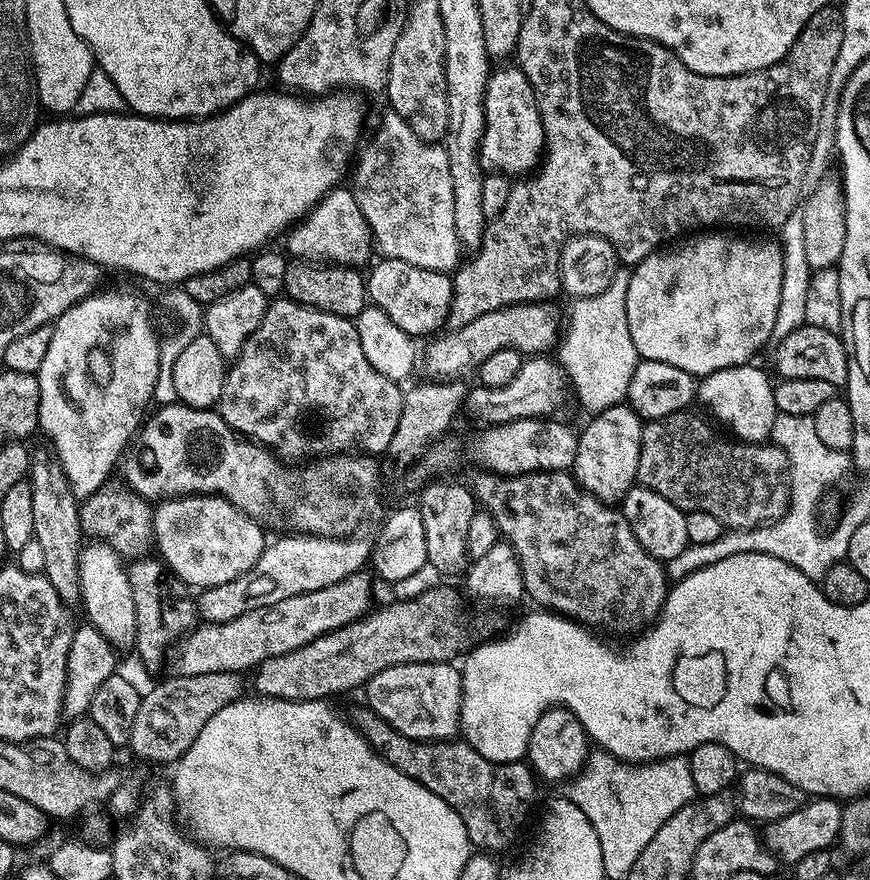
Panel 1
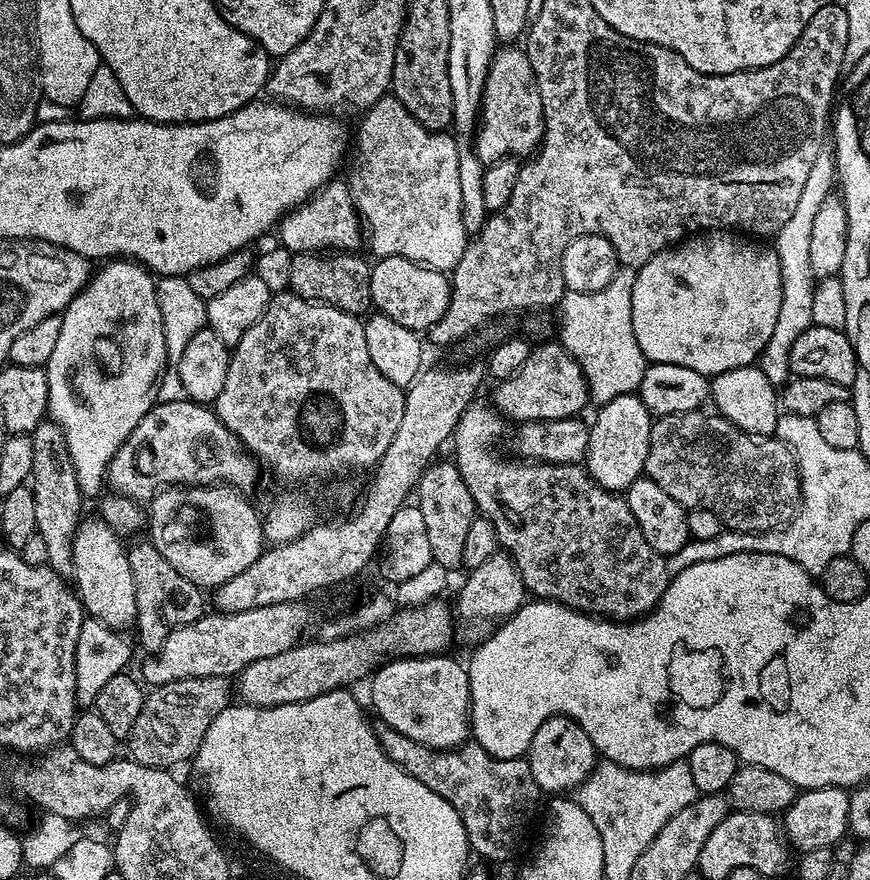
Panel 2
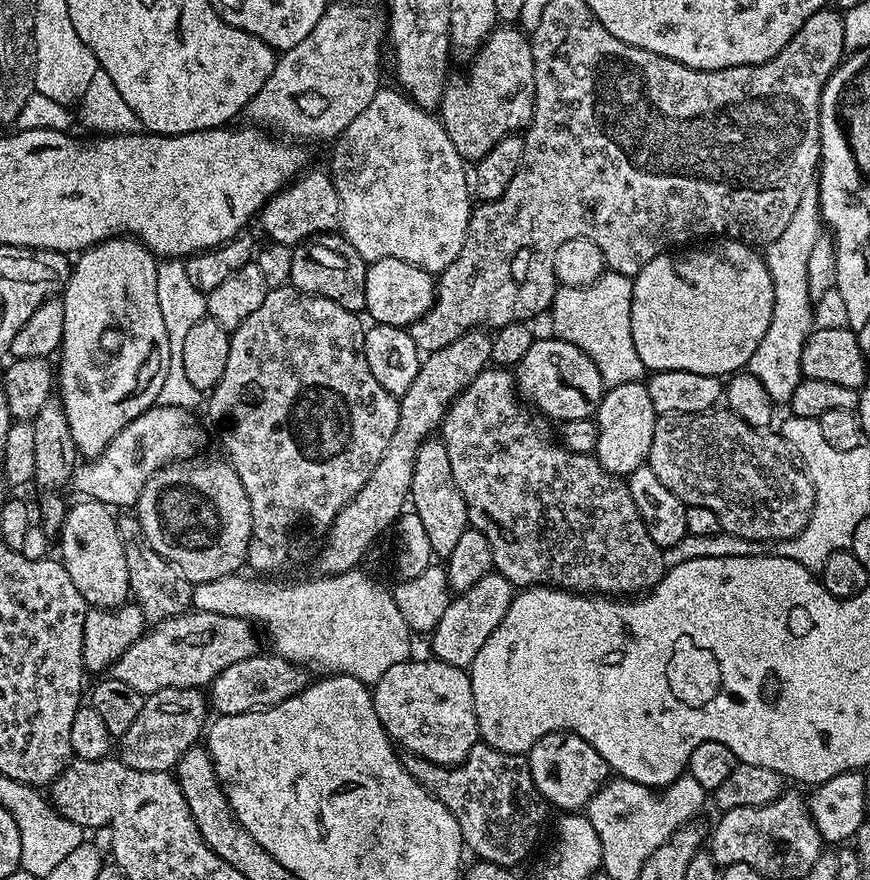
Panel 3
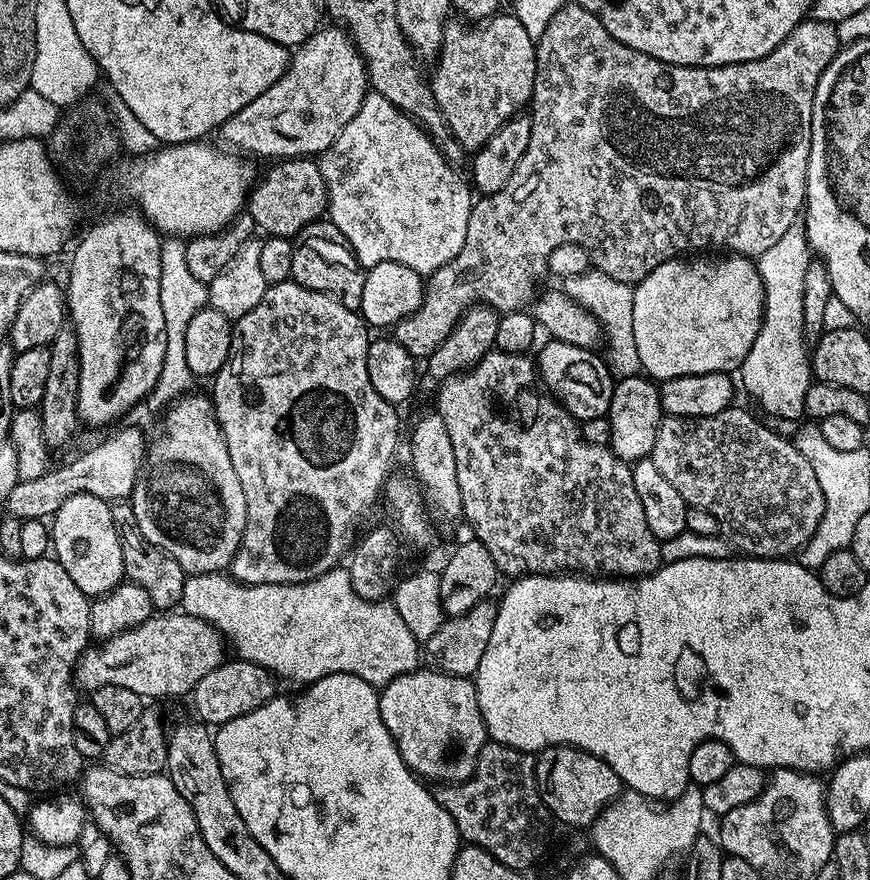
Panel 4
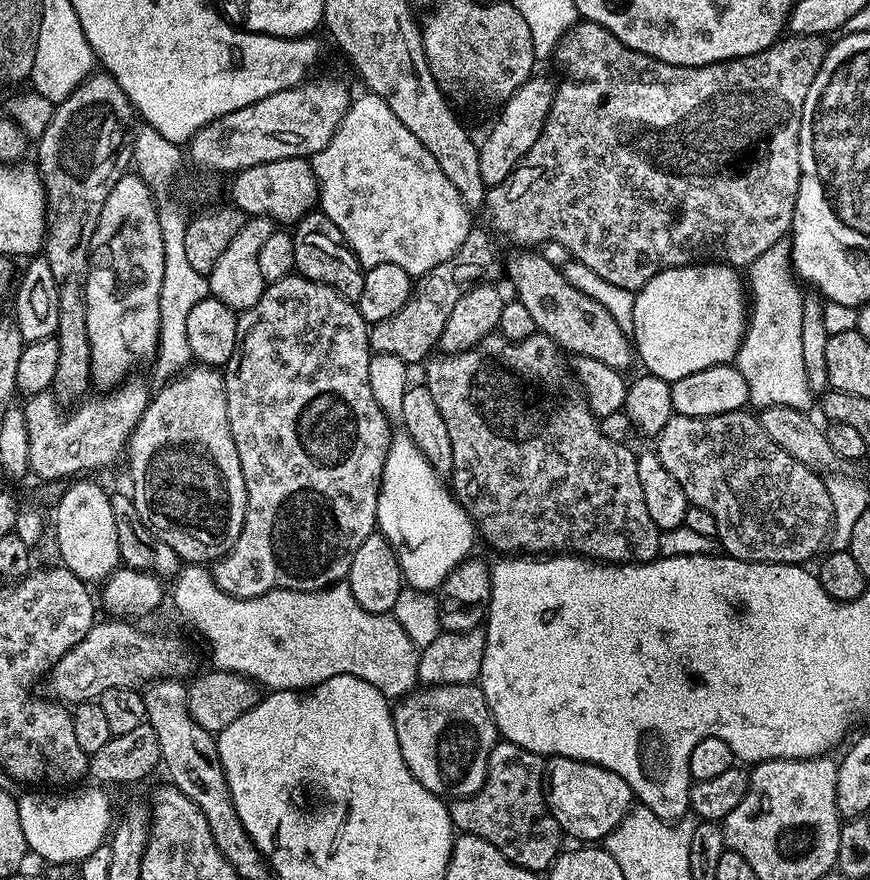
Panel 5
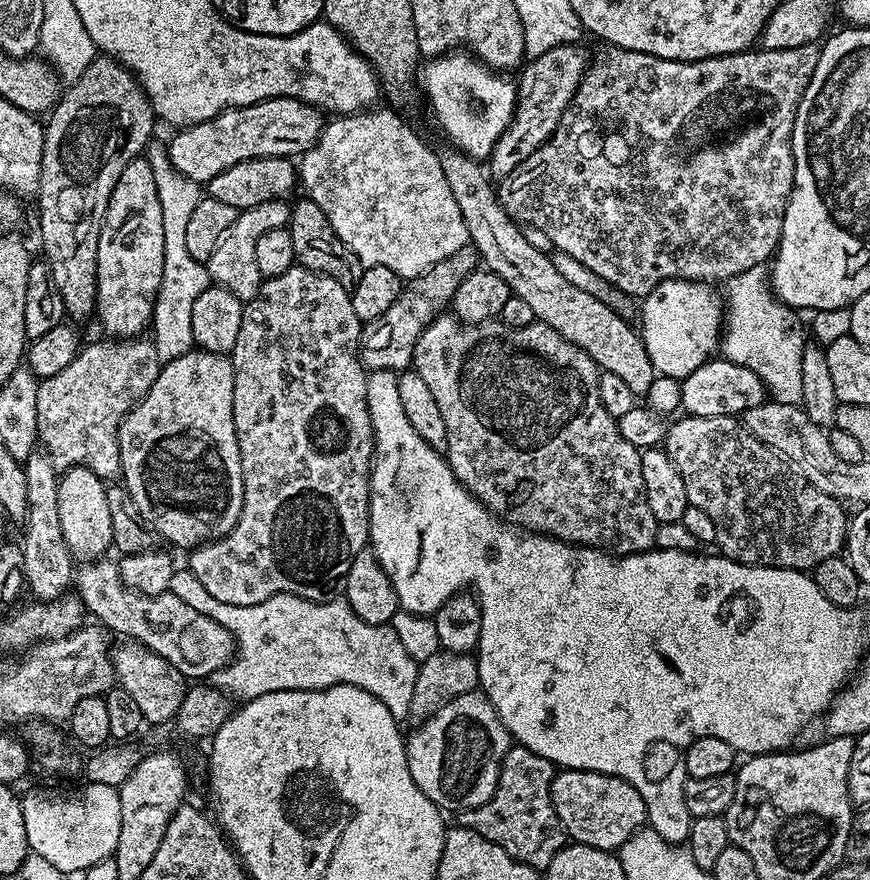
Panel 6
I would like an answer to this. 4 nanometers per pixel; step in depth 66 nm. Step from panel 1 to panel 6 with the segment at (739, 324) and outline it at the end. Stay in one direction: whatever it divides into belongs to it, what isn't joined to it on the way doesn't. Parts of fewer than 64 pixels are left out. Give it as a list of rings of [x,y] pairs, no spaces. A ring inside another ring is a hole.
[[[667,280],[643,297],[638,331],[659,375],[684,380],[717,355],[725,327],[725,301],[712,288],[711,283],[702,280]]]

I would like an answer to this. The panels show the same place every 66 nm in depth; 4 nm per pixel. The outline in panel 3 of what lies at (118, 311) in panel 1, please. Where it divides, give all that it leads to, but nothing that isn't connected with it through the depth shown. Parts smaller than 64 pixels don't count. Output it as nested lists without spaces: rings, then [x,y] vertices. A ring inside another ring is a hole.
[[[114,236],[111,240],[103,240],[93,248],[85,248],[75,257],[70,268],[68,283],[64,286],[62,299],[64,301],[64,333],[58,353],[58,399],[64,408],[66,422],[70,422],[70,434],[74,434],[77,453],[81,457],[91,458],[102,454],[106,446],[134,418],[138,418],[146,410],[156,407],[160,400],[162,382],[166,380],[166,370],[170,366],[170,338],[166,326],[162,323],[162,309],[158,307],[158,274],[156,273],[157,257],[144,244],[128,236]]]

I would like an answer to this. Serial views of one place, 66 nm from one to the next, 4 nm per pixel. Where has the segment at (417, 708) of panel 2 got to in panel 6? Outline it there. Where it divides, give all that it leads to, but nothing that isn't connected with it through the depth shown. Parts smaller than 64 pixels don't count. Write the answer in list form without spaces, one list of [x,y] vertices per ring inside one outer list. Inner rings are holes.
[[[483,691],[458,694],[417,728],[413,736],[407,737],[406,747],[410,774],[418,790],[445,813],[459,814],[490,802],[510,737]]]

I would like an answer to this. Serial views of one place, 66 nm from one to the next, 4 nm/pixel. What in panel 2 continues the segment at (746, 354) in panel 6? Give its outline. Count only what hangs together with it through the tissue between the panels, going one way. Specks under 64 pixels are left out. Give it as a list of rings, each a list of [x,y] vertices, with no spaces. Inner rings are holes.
[[[831,149],[822,150],[825,155],[824,166],[820,168],[814,163],[810,168],[809,177],[802,188],[801,197],[794,201],[794,212],[790,219],[782,226],[782,230],[774,237],[774,251],[779,259],[779,268],[782,270],[782,306],[778,312],[777,325],[770,342],[761,352],[758,367],[766,374],[767,380],[774,386],[783,385],[790,376],[789,373],[789,350],[799,334],[805,332],[812,324],[813,314],[813,289],[815,288],[815,275],[810,268],[809,241],[811,229],[814,225],[818,208],[827,197],[827,190],[835,185],[835,153]]]

